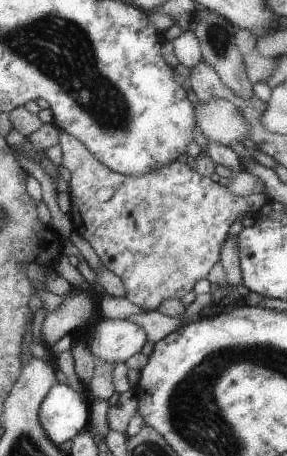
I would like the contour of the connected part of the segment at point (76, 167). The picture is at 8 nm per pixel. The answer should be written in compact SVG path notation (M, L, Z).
M60 127L57 129L63 154L61 165L71 173L69 214L73 229L91 244L104 268L121 278L126 298L142 311L155 311L163 300L181 299L199 280L207 279L210 270L219 262L219 250L237 214L251 210L260 212L269 202L265 192L247 196L233 194L211 177L199 176L199 172L182 162L172 162L138 177L113 172L76 136Z

